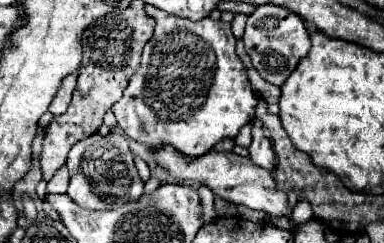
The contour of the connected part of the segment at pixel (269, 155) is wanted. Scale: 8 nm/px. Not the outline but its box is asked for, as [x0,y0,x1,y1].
[248,121,276,171]

